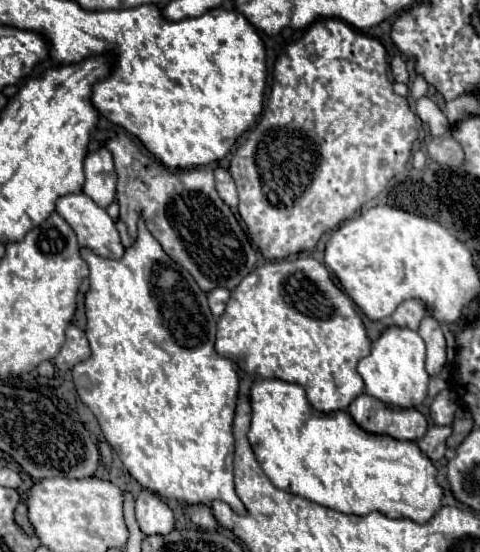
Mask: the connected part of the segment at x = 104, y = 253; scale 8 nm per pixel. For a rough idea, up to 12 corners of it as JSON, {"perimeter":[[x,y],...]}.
{"perimeter":[[85,193],[57,199],[81,247],[119,259],[113,219]]}

